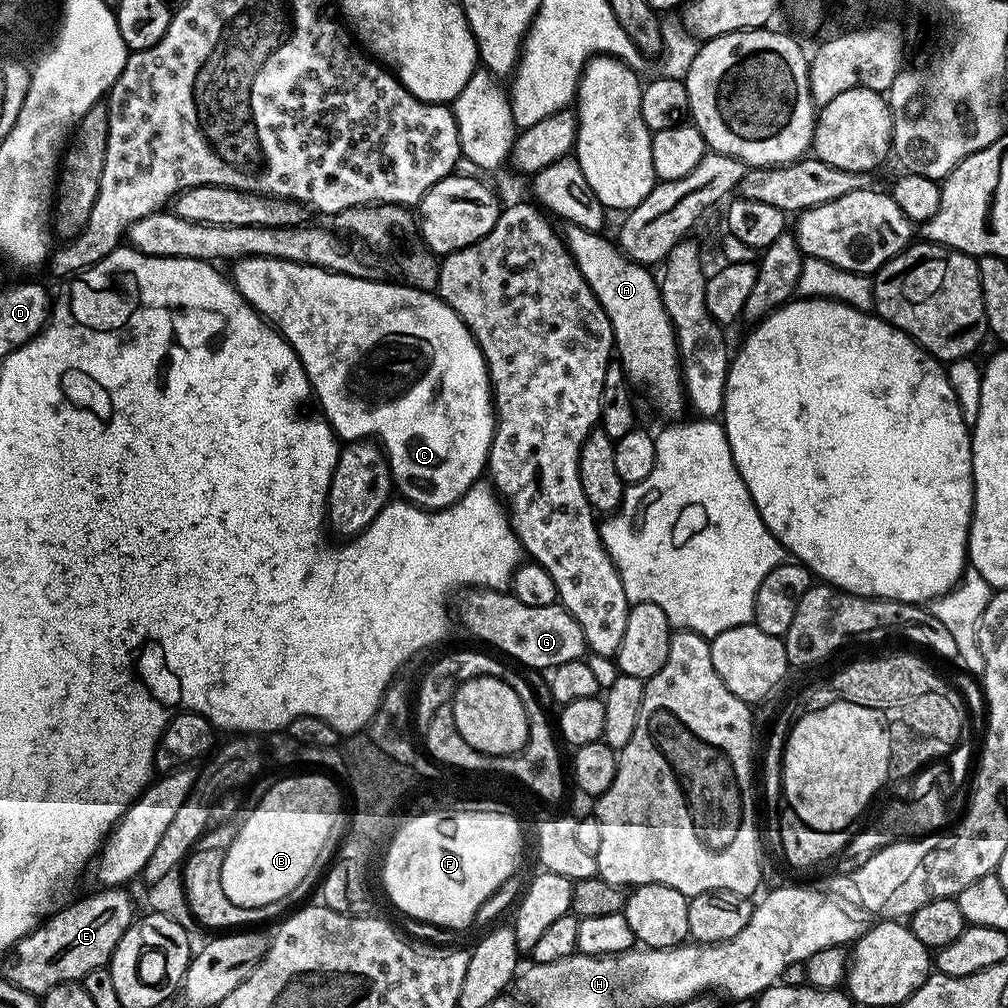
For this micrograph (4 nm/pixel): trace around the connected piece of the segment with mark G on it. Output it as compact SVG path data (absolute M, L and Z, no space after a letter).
M469 588L461 591L455 600L455 615L456 612L460 615L470 635L485 640L489 649L497 648L492 649L497 653L505 652L500 654L509 661L517 660L512 662L524 668L551 670L562 666L562 662L574 662L585 655L582 626L558 602L550 606L526 606L511 591L495 588Z

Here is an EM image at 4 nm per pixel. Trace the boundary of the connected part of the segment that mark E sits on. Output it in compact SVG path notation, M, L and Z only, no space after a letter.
M104 886L99 890L74 901L61 912L53 911L39 928L13 946L6 957L6 976L14 986L40 998L59 984L83 981L90 970L105 967L111 961L122 934L126 934L137 912L123 887Z

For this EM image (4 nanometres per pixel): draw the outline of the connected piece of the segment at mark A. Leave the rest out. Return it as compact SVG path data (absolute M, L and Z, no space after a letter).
M565 223L562 235L568 252L574 258L582 278L594 290L602 310L606 310L606 318L612 323L612 338L614 341L614 352L618 362L624 368L629 381L633 385L641 384L646 395L652 399L652 404L664 416L668 418L680 418L686 412L686 397L684 394L684 379L680 373L680 351L676 345L676 331L670 322L670 314L666 314L666 306L662 302L662 294L657 277L651 276L649 269L636 260L624 255L615 243L612 244L600 232L591 232L577 224Z

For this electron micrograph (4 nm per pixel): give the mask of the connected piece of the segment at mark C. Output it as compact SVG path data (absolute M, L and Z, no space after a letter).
M247 256L244 260L235 261L231 268L230 279L242 294L242 298L246 298L250 307L273 325L276 331L286 338L294 354L298 354L308 380L312 384L315 403L317 405L320 403L324 407L322 415L333 432L344 442L369 438L379 441L388 458L388 468L392 471L395 491L409 504L433 510L448 508L455 500L462 498L462 494L466 494L469 486L477 483L485 475L492 435L496 433L496 414L492 381L488 379L488 363L485 362L478 342L470 334L462 318L445 300L440 299L436 292L424 292L420 288L413 288L403 282L383 284L380 280L363 280L365 277L360 274L331 272L328 268L261 256Z

